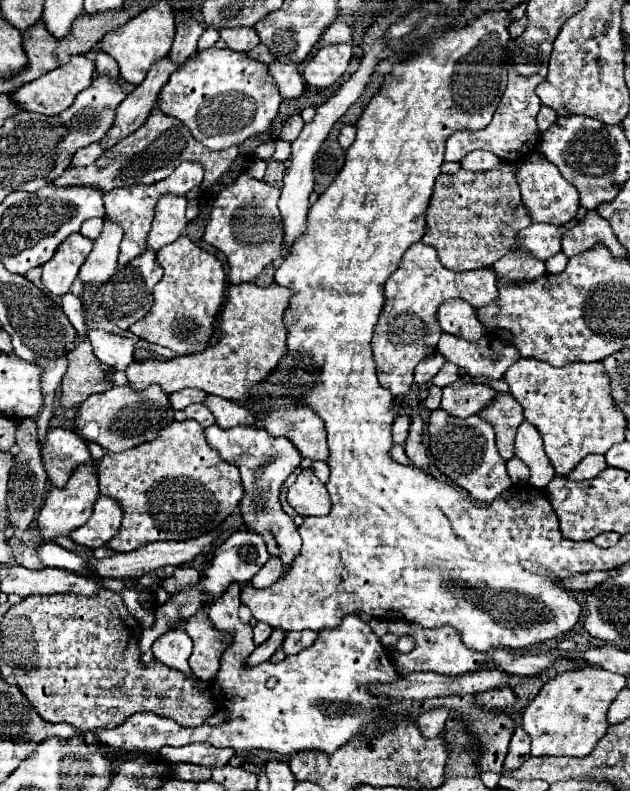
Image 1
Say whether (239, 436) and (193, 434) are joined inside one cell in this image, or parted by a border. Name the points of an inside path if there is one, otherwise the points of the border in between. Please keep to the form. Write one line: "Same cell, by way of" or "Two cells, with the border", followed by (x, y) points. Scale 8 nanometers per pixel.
Two cells, with the border (204, 429), (207, 442), (209, 442), (211, 448), (214, 448), (223, 460), (239, 468), (244, 488), (244, 494), (239, 505)

